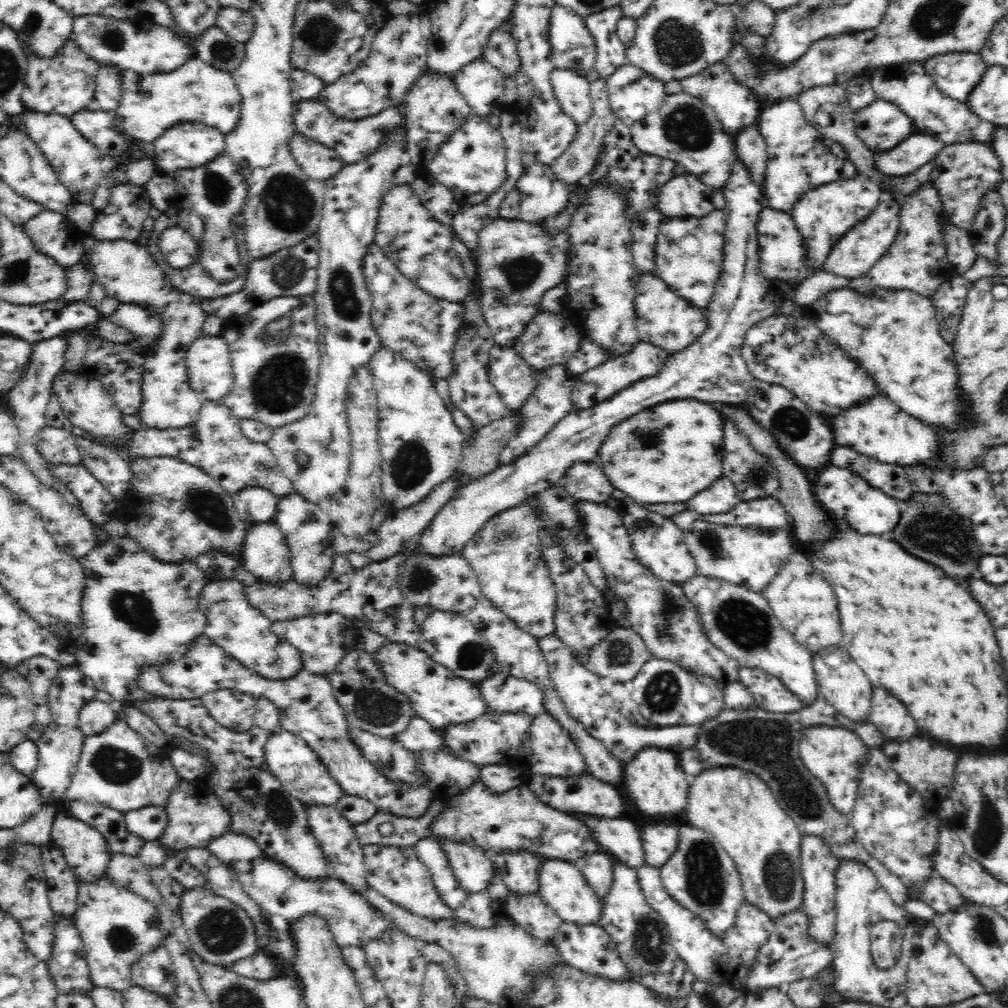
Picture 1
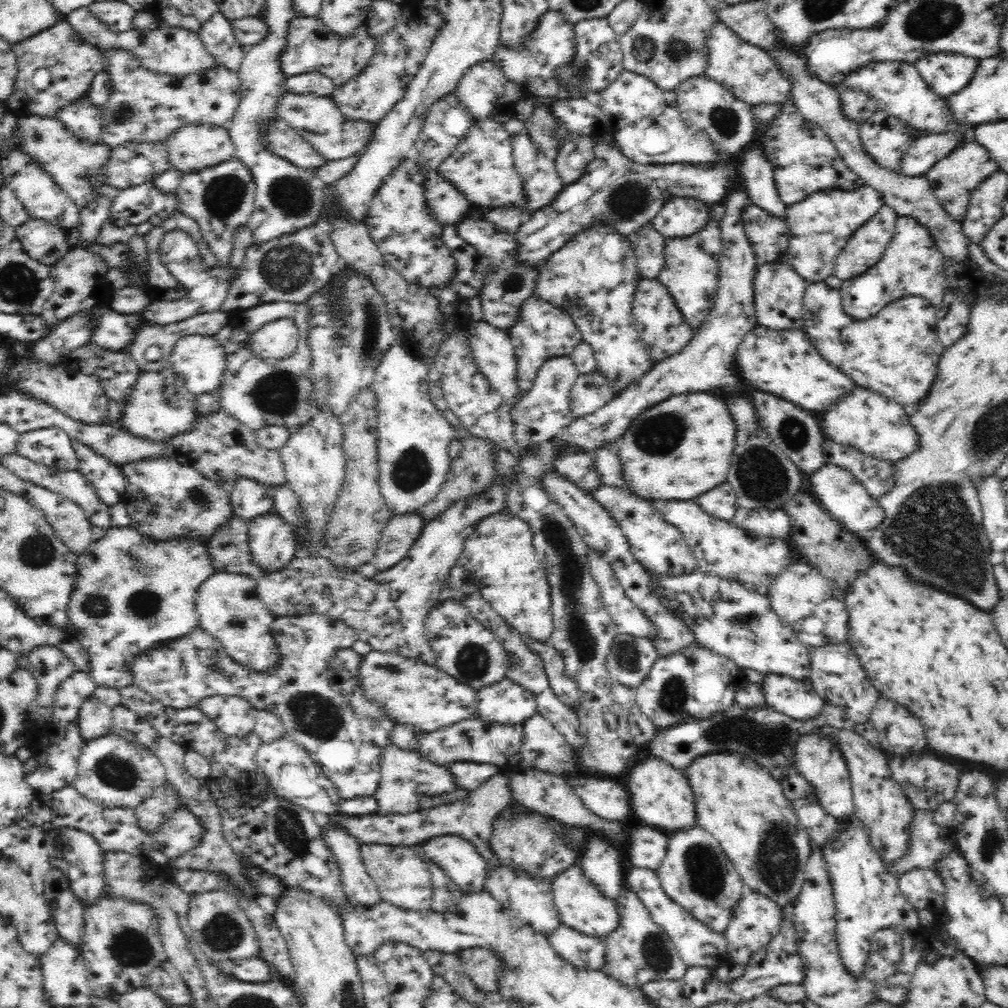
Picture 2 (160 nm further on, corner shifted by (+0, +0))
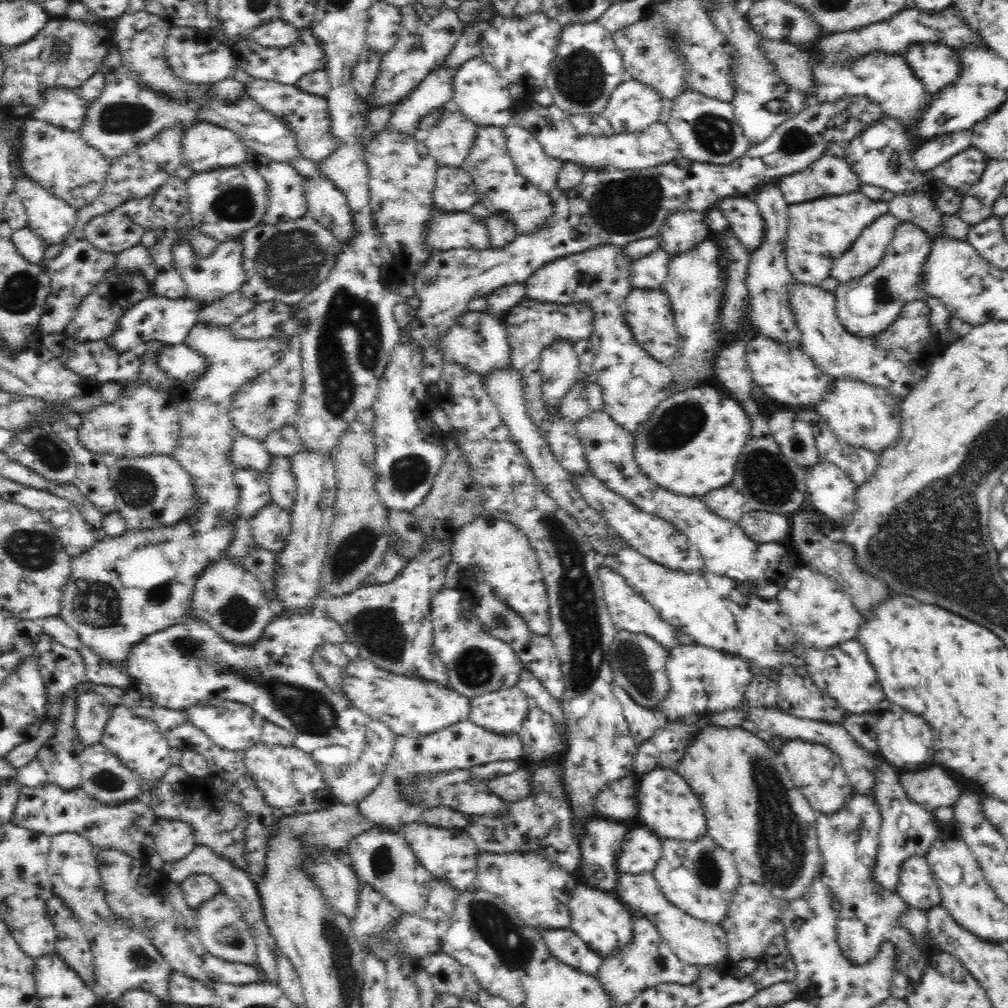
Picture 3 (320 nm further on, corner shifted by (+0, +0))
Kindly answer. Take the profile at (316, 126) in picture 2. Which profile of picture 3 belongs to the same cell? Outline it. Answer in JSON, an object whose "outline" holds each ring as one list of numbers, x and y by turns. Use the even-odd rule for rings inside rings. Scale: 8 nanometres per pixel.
{"outline":[[254,79,245,86,245,94,262,109,287,122,296,135,297,146,302,157,314,162,322,158,330,158,336,153,339,140,330,133,329,109,327,101,321,95,310,95,295,85]]}

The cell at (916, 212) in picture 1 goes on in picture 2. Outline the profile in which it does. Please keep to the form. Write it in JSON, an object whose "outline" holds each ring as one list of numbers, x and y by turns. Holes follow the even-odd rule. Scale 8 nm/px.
{"outline":[[899,217,882,258,866,272,843,281,839,291,844,312,862,322,876,316,890,303,910,295,926,298,939,309,946,291,946,275,942,273,945,258,926,227,910,217]]}

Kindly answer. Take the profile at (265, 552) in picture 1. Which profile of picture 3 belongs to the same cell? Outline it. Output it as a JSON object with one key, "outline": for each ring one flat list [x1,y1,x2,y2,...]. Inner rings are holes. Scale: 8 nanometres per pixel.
{"outline":[[271,501,248,518,251,537,262,548,276,554,284,549,291,531,290,513]]}

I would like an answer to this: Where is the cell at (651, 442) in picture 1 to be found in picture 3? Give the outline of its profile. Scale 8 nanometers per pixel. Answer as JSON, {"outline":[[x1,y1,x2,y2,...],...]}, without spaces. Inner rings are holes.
{"outline":[[702,384,674,392,655,407,646,426,634,436,634,458,647,478,662,488,702,496,732,482,750,428,752,422,736,398]]}

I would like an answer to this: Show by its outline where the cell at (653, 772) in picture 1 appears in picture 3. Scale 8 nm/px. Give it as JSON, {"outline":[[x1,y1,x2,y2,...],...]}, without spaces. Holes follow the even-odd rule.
{"outline":[[655,768,644,774,638,780,637,801,640,820,662,839,694,842,706,834,706,818,700,800,690,790,686,780,672,770]]}

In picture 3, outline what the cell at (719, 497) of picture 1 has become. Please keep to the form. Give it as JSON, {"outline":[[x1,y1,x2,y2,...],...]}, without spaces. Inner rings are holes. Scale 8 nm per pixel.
{"outline":[[724,486,720,490,714,490,714,492,706,494,704,500,710,506,710,510,714,510,718,516,737,524,742,515,748,512,745,506,745,498,734,486]]}

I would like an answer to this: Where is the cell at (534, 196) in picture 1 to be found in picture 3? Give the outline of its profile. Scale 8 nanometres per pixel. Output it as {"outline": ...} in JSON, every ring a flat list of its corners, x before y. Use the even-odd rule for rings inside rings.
{"outline":[[515,123,500,129,505,135,508,153,518,172,544,193,556,195,557,174,563,164,546,154,528,129]]}

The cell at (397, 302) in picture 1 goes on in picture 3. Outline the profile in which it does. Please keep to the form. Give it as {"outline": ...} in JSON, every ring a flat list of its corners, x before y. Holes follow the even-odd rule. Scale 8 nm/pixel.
{"outline":[[322,174,305,179,303,190,308,215,326,226,340,244,354,236,354,220,346,195]]}

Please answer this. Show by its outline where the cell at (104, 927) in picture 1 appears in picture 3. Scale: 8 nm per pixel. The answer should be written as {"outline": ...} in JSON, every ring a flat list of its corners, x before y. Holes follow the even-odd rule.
{"outline":[[114,918,100,935,91,940,95,966,94,994,99,1000,113,1002,126,991,142,989,156,995,162,1002,172,1002,169,991,172,967,148,937,138,930,130,930,126,924,125,921]]}

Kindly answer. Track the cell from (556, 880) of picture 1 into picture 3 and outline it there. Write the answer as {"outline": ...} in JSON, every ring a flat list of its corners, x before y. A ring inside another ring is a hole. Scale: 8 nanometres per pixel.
{"outline":[[576,885,570,891,569,911,571,916,570,929,574,931,586,946,603,959,619,953,633,941,632,916,616,898,606,892,586,888,586,885]]}

